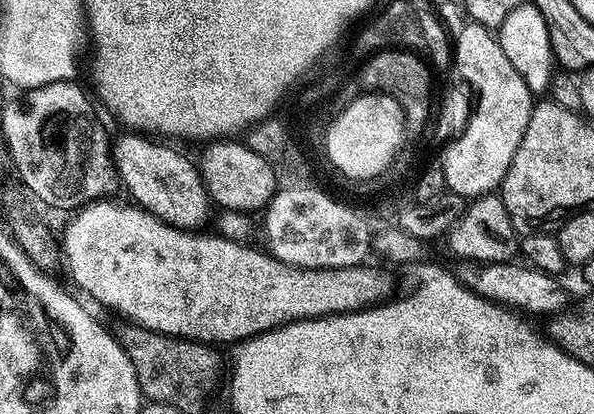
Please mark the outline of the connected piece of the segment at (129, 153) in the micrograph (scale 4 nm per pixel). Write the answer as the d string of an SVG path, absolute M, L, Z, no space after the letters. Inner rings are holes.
M125 133L112 140L113 168L122 188L129 190L128 198L136 206L159 217L167 225L186 229L200 228L200 223L210 218L211 200L205 194L198 164L181 151L165 143L152 143L152 138L141 133Z

